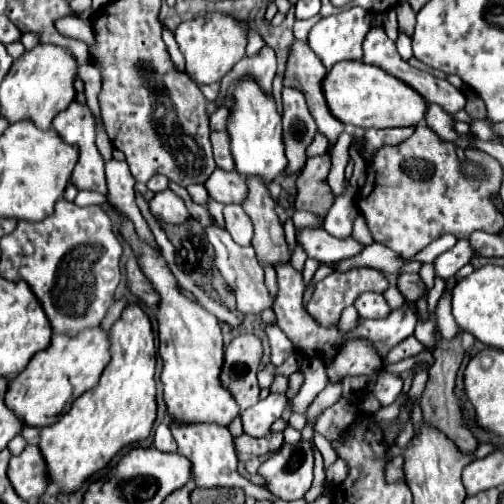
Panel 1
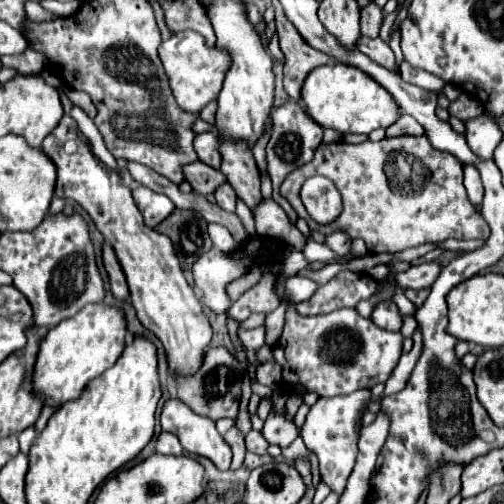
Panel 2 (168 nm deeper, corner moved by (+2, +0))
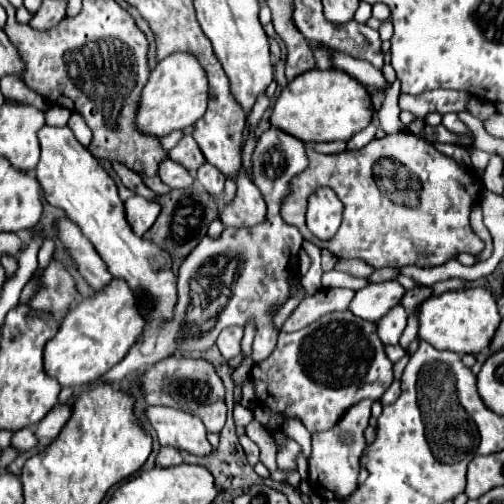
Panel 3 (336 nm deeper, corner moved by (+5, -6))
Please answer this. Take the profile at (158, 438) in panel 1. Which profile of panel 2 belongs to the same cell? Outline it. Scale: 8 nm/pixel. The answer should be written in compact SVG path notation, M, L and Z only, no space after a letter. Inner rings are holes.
M162 431L156 439L156 451L162 455L182 455L182 445L176 435Z

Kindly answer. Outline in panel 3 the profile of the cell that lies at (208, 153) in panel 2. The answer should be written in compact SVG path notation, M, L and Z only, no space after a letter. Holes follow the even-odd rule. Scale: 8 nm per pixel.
M183 135L183 139L169 151L169 157L173 161L177 161L179 165L183 165L187 171L197 171L197 167L201 163L205 163L205 157L201 155L201 149L197 147L197 143L193 143L191 135Z

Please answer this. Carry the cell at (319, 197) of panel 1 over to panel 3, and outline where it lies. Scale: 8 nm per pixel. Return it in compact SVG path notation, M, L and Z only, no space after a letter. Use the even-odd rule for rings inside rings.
M397 131L385 135L383 139L373 139L359 151L343 151L337 155L323 155L313 151L313 145L305 145L309 165L307 169L293 179L293 195L285 199L281 217L285 223L295 225L301 235L315 245L329 249L337 259L363 259L367 265L381 269L381 267L403 267L403 265L417 265L417 267L437 267L459 253L479 255L483 251L483 241L473 233L469 215L471 207L479 203L483 193L483 183L475 169L463 171L459 163L443 153L439 153L431 143L421 141L409 131ZM317 187L331 187L343 203L343 223L335 237L329 241L319 241L307 229L305 214L308 197Z

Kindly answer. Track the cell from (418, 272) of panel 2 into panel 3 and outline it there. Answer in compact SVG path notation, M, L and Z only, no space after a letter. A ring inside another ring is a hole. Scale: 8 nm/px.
M385 281L377 285L367 285L359 289L349 305L349 311L365 321L377 323L395 305L399 305L405 289L395 281Z

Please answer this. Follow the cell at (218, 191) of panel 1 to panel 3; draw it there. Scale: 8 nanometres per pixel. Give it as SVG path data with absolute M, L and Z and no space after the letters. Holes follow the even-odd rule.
M163 159L159 163L159 179L171 189L187 189L193 185L193 177L189 175L189 171L185 171L185 167L171 159Z

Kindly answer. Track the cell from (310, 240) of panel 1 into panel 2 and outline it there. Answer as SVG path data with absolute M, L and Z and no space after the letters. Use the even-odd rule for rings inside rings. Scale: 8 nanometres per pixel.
M264 199L264 205L260 205L260 209L254 213L254 223L258 235L282 239L290 251L302 251L308 243L308 237L298 231L286 211L274 199Z

